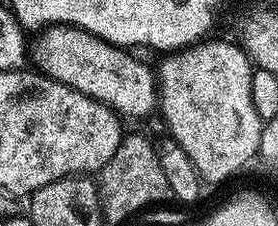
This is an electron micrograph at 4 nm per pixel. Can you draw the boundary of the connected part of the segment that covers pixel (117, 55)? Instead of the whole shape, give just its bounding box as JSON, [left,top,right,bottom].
[32,25,160,120]

